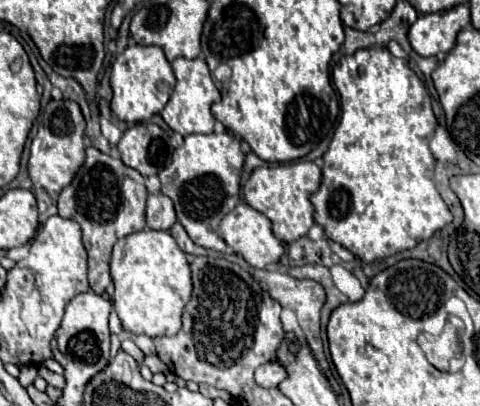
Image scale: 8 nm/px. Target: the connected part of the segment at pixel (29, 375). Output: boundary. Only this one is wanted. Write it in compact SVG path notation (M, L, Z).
M22 365L18 378L24 387L28 387L28 385L34 381L36 375L38 375L38 369L36 369L36 367L32 367L32 365Z

